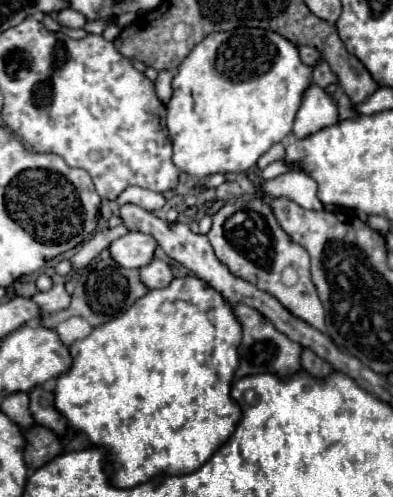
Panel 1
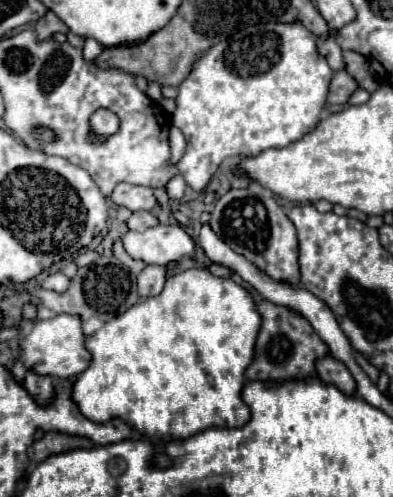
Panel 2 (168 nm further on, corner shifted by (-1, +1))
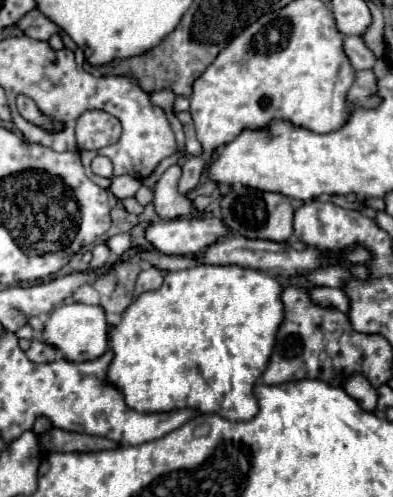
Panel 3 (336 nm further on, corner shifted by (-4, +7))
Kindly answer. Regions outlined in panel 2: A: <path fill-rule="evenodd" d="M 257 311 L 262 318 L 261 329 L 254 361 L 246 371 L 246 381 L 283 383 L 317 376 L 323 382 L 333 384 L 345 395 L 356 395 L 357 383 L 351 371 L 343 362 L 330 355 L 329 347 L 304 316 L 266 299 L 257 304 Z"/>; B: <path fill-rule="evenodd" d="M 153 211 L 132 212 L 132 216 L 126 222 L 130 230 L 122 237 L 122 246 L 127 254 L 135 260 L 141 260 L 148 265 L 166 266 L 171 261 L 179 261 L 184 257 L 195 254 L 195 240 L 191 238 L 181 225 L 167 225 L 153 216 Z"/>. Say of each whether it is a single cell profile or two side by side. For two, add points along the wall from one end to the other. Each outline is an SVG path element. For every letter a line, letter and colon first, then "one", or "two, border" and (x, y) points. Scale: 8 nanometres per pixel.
A: two, border (330, 355), (324, 355), (315, 362), (315, 373), (317, 375)
B: two, border (161, 222), (156, 225), (147, 226), (142, 231), (130, 229)

